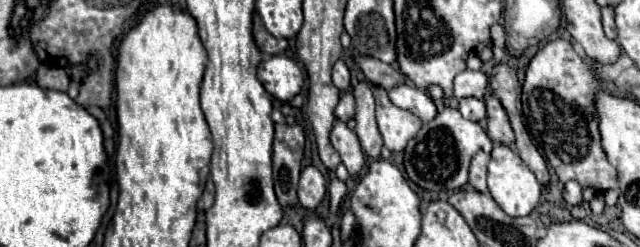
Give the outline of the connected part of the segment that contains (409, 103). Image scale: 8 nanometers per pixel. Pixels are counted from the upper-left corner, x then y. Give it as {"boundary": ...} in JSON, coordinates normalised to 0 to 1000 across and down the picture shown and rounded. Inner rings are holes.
{"boundary":[[[641,332],[613,356],[606,381],[609,381],[609,405],[619,429],[625,429],[625,437],[644,453],[644,462],[650,462],[659,494],[672,494],[684,462],[681,421],[672,397],[672,381],[663,356],[653,356],[647,340],[641,340]]]}

